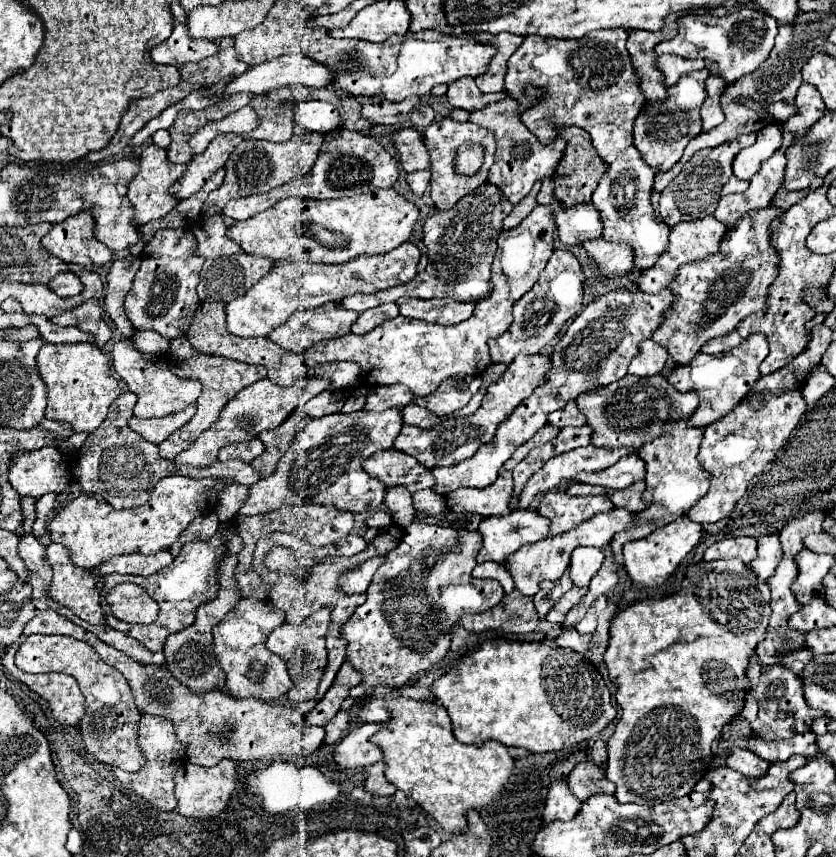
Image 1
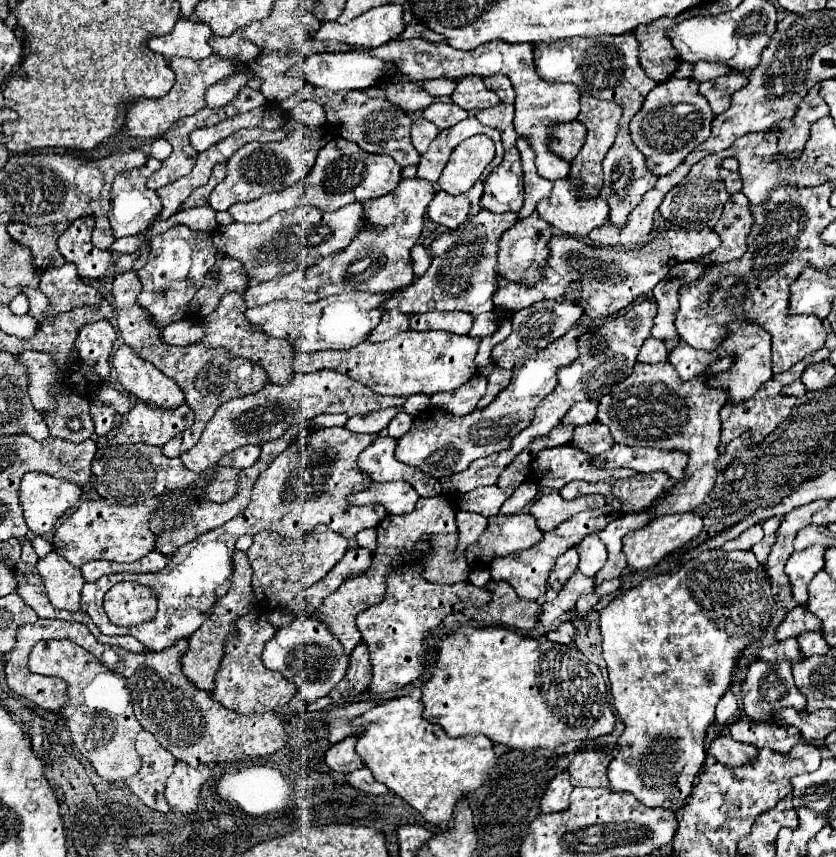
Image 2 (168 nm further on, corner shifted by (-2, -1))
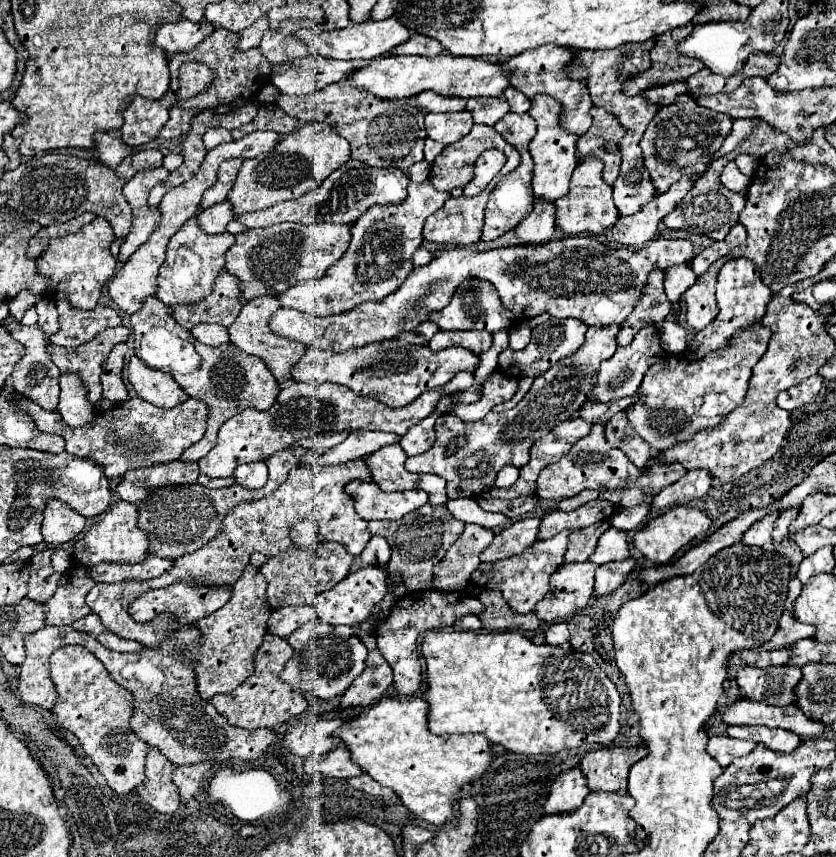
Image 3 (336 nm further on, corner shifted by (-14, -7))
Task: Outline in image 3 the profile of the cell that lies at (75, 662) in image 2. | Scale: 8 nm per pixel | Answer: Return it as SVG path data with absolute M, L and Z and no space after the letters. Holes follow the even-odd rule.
M63 646L51 654L51 678L57 688L57 700L51 708L55 722L63 726L65 730L73 732L79 736L79 742L85 750L85 754L93 760L93 764L99 768L99 772L105 776L107 784L117 792L117 794L129 794L133 788L137 788L143 778L145 778L145 754L147 754L147 744L133 734L129 728L129 718L131 718L131 694L121 688L119 684L113 682L105 666L85 648L81 646Z

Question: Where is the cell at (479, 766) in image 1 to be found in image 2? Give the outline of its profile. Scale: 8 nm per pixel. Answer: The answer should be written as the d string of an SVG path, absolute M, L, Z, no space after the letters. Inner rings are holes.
M407 696L387 700L355 718L353 724L367 726L365 734L359 736L357 754L365 760L375 780L399 794L407 804L419 810L427 822L439 828L449 826L459 796L481 788L489 772L497 766L493 742L487 736L449 738L439 724L423 720L421 700Z

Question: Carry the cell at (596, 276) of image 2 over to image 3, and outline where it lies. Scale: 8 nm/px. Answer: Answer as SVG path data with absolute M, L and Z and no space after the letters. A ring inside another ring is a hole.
M561 238L539 246L511 244L495 250L477 250L475 246L455 248L439 254L427 266L415 268L403 286L383 298L381 302L365 302L347 314L333 318L315 318L293 308L279 308L271 316L271 330L279 336L315 346L319 350L349 350L371 342L395 338L401 332L417 328L429 320L433 312L443 310L463 280L479 278L491 282L503 304L515 310L521 320L549 312L555 318L577 318L587 326L621 324L645 286L651 270L667 270L679 262L691 260L695 254L693 244L687 240L651 240L641 250L615 250L595 238Z

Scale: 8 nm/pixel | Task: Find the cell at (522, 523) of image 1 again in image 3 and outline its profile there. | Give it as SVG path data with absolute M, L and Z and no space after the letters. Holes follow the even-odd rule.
M521 518L513 522L511 526L499 530L495 534L495 540L485 548L483 552L483 562L495 562L503 558L511 558L529 546L537 542L537 530L539 530L539 518Z

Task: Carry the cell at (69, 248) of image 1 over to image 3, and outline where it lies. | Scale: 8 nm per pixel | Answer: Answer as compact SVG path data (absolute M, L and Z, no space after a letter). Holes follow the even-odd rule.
M97 216L91 224L83 226L79 232L51 240L43 254L37 258L37 272L49 280L45 298L53 302L65 298L73 308L93 310L99 302L101 288L115 272L117 260L109 252L113 238L115 234L111 224L105 218Z

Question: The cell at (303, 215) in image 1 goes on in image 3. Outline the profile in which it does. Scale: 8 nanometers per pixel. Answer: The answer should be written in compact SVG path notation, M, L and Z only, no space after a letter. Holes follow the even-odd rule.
M285 222L285 224L273 224L267 228L253 228L247 230L243 234L237 236L237 242L231 246L231 250L227 250L227 262L225 262L225 270L229 274L233 274L239 282L239 302L245 304L253 298L259 296L277 296L281 292L285 292L287 288L291 288L295 282L299 280L311 280L311 278L323 278L327 268L333 266L343 252L349 246L349 226L335 226L335 224L315 224L315 226L299 226L293 222Z

